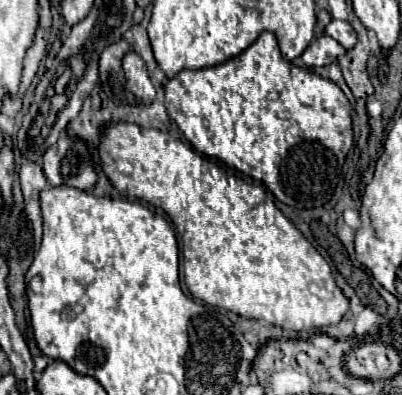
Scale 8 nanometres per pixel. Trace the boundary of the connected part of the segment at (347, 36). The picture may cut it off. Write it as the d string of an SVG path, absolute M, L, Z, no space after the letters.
M332 19L328 25L326 25L326 33L338 41L346 51L352 49L356 45L356 31L352 29L352 25L348 21L336 21Z

